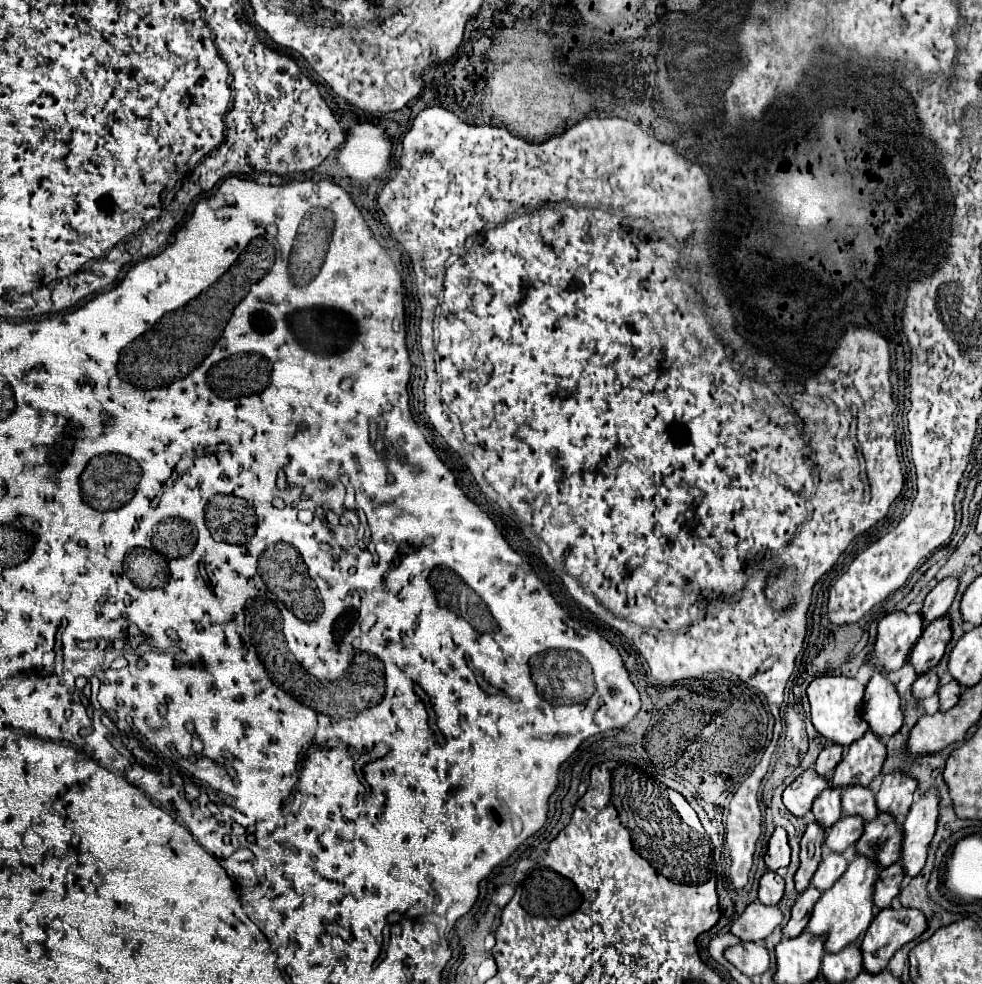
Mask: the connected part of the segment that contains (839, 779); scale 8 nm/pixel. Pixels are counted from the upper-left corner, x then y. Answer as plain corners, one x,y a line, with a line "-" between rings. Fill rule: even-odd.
864,733
862,739
854,741
834,771
834,787
848,785
870,785
870,781
882,771
886,759
886,745
872,733

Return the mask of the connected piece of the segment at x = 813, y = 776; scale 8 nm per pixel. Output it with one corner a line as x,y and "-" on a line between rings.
806,769
784,789
782,803
792,815
804,817
812,809
812,803
818,797
818,793
822,793
822,789
826,787
828,787
826,777
818,775
814,769

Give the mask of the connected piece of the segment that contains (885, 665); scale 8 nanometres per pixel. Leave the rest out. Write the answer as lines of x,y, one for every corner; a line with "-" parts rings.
904,611
888,613
878,625
878,639
874,645
874,663
878,665
878,669
882,669
886,673
898,671
906,663
916,641
920,639
922,629
924,629
924,617
920,613
912,613
912,615
908,615

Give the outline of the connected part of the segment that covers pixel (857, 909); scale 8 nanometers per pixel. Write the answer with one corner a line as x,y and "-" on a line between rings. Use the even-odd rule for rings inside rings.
856,853
854,859
850,861
848,869
844,871
844,875
830,889
826,889
822,893
822,897
814,905
814,913
812,913
812,919
806,927
806,931
814,933
814,935
824,935
826,951
844,949
844,945
848,945
850,941
856,941
868,929
868,925
874,917
872,893
874,893
874,883
878,881
878,875
880,875
880,865
872,859

